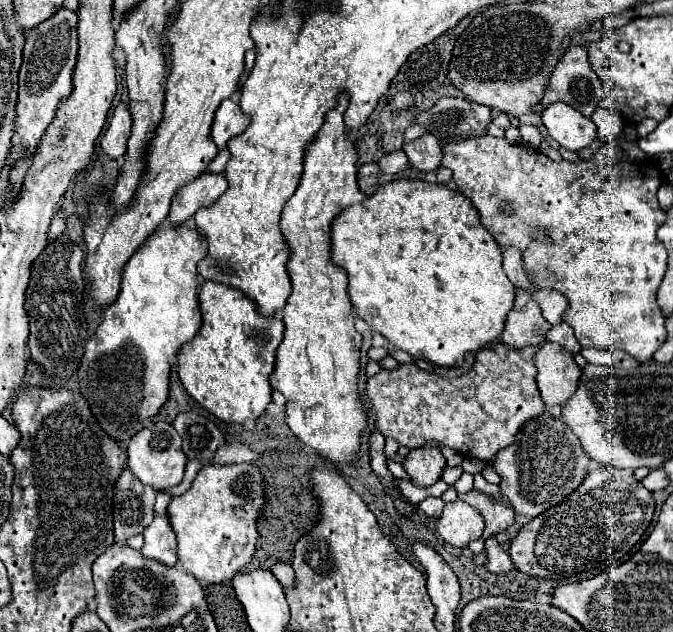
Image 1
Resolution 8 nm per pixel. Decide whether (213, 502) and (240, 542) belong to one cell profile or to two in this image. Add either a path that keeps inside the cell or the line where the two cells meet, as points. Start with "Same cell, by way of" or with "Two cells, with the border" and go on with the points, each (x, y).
Same cell, by way of (229, 529)

